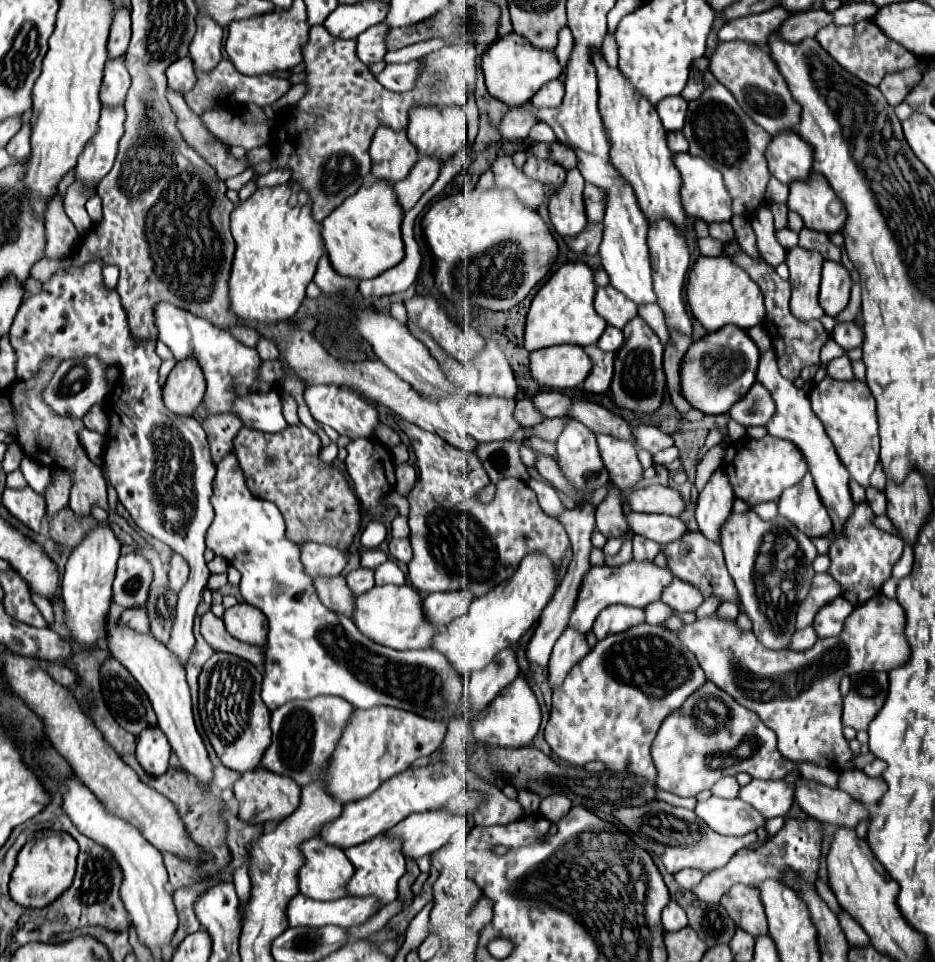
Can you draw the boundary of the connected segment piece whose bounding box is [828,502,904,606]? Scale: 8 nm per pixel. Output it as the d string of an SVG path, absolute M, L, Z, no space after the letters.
M866 502L856 506L852 516L846 522L844 534L834 538L830 552L828 552L832 560L828 572L836 578L836 582L840 582L842 596L850 600L854 606L870 600L874 594L880 592L884 580L888 580L888 576L892 574L892 568L902 556L902 548L904 548L904 540L900 536L888 534L880 530L878 526L874 526L872 522L874 516L876 514Z

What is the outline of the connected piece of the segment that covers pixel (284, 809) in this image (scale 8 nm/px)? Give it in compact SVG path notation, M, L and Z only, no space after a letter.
M266 768L262 770L250 770L244 772L242 778L234 784L234 796L240 802L238 818L248 822L248 824L266 824L266 822L280 822L286 816L290 816L292 810L298 808L300 804L300 786L288 778L280 776L276 772L270 772Z

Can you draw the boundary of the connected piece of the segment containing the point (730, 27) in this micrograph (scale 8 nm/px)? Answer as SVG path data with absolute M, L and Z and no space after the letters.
M776 6L764 14L736 18L736 20L726 22L720 28L718 38L722 42L724 40L746 40L746 42L758 44L760 48L766 48L766 40L768 40L770 32L776 30L788 16L790 16L790 12L786 8Z

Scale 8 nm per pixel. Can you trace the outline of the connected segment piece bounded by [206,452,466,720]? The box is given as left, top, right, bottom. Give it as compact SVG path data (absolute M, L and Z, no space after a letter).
M228 452L216 464L216 470L218 472L212 484L214 492L210 498L214 508L214 520L206 532L206 548L210 548L216 556L226 558L242 574L242 580L240 580L242 598L248 604L260 608L270 622L268 644L264 648L266 674L262 682L262 700L270 710L276 710L290 700L306 700L322 694L332 694L348 700L354 708L372 708L372 706L384 704L384 706L396 706L432 720L434 690L444 688L444 682L458 682L460 688L466 688L464 684L466 678L460 676L450 666L450 662L444 658L442 652L434 648L400 652L400 650L380 646L370 638L366 638L350 618L324 608L324 604L316 596L312 578L304 574L304 568L300 564L300 546L288 540L284 534L284 518L276 508L276 504L252 496L234 452Z

